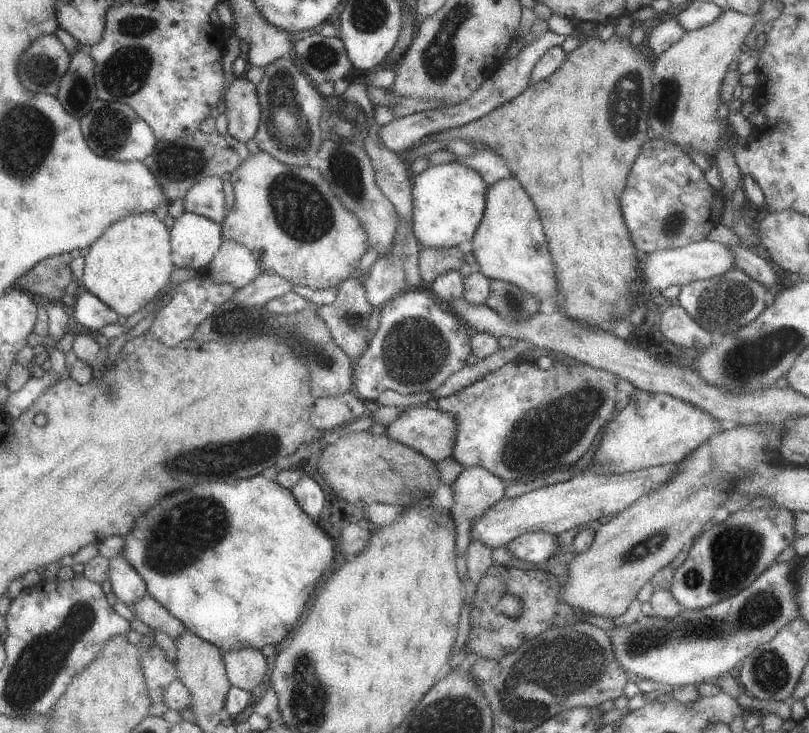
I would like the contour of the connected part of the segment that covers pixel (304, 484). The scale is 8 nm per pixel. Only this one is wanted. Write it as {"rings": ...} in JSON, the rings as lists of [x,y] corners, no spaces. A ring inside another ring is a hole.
{"rings":[[[303,475],[298,484],[290,488],[290,492],[300,508],[313,520],[314,524],[318,524],[320,513],[324,508],[324,500],[326,500],[318,482],[308,475]]]}

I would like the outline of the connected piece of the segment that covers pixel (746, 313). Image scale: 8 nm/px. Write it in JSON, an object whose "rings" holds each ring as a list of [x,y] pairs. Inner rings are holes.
{"rings":[[[741,269],[725,272],[717,277],[689,282],[681,287],[678,304],[688,316],[714,334],[732,334],[756,320],[769,303],[770,294],[754,278]]]}

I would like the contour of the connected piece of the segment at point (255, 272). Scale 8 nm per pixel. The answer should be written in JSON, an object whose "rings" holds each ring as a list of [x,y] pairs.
{"rings":[[[224,239],[205,270],[212,274],[216,282],[230,283],[237,289],[250,284],[263,273],[254,252],[234,240]]]}

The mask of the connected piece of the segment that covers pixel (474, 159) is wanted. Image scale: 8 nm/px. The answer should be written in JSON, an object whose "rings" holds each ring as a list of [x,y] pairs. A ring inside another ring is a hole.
{"rings":[[[492,150],[475,152],[469,155],[457,155],[452,162],[476,170],[482,176],[482,180],[484,180],[488,187],[498,182],[498,180],[502,180],[502,178],[513,176],[510,168],[508,168],[506,159],[496,154],[496,152],[492,152]]]}

